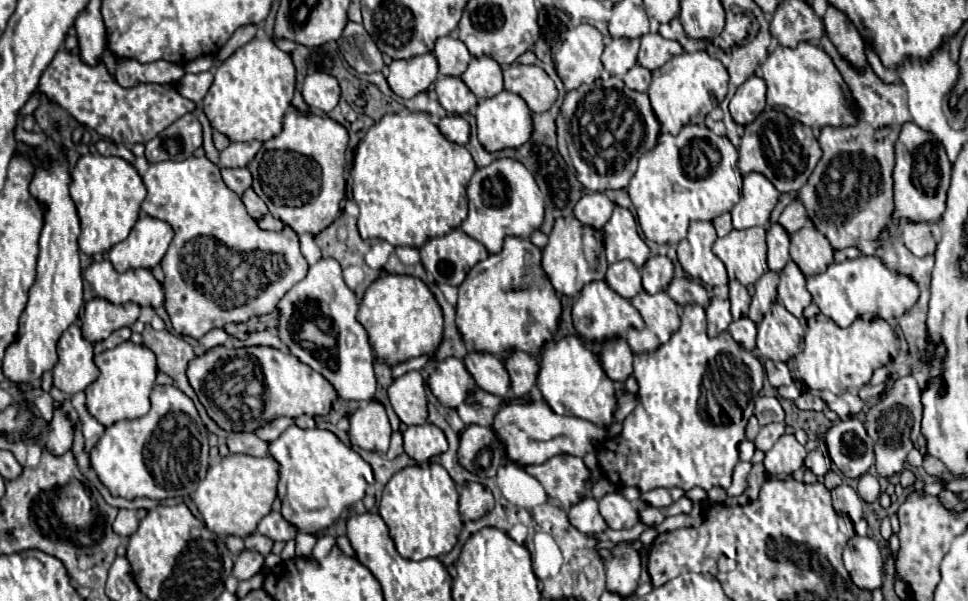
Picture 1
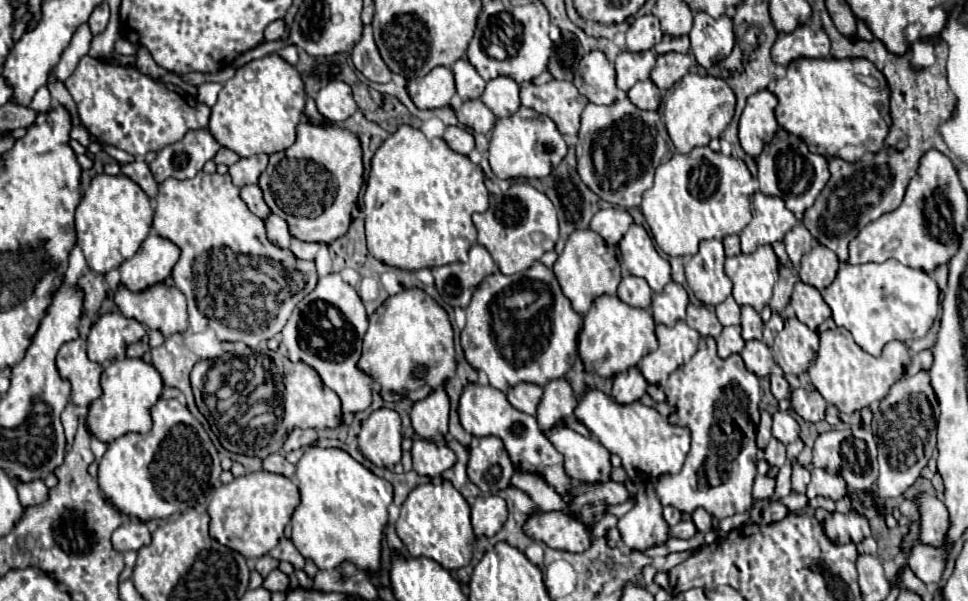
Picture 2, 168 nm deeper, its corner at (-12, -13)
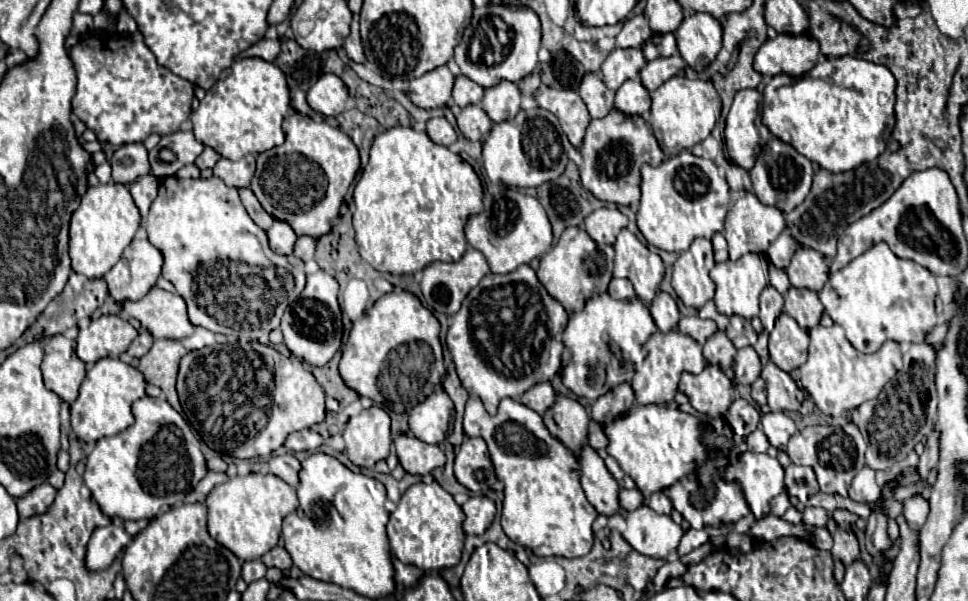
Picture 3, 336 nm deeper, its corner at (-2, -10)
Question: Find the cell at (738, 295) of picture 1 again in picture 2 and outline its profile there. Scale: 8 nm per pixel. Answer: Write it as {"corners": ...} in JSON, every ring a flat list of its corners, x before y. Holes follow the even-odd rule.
{"corners":[[751,305,741,307,741,327,743,327,743,339,761,339,763,333,763,321,759,311,755,311]]}

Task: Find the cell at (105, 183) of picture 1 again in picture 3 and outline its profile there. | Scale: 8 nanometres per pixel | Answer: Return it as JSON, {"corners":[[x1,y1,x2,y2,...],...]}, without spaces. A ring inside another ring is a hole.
{"corners":[[99,184,89,186,87,194,81,198,79,208,71,216,71,238,69,254,73,260,73,270,87,278,103,278,121,258,123,250,133,240,139,228,139,210,123,184]]}

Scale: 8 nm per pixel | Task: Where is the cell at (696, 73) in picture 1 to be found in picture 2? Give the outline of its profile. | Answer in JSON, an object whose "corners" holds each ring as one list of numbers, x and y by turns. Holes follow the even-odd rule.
{"corners":[[687,73,671,89,665,91,659,113,675,149,679,153,689,153,693,147,709,145,713,137,723,133,735,113,735,93,719,77]]}

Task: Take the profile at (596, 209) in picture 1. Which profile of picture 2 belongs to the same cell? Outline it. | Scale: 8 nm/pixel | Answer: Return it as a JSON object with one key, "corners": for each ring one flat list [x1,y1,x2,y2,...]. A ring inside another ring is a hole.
{"corners":[[609,207,609,209,599,209,593,215,591,229,599,233,607,245,615,247,621,241,623,233,627,233,631,223,633,223,633,217,627,213,627,209]]}

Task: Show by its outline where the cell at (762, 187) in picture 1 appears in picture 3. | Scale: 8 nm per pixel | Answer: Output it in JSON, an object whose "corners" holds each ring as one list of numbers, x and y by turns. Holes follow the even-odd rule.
{"corners":[[745,194,729,208,727,220,725,220,725,238,729,244,729,260,739,260,743,254,749,254,749,252,755,252,755,254,767,252,769,244,783,230,785,230,785,218,783,218,781,210,777,210,775,206,765,206,765,204,757,202,755,194]]}

